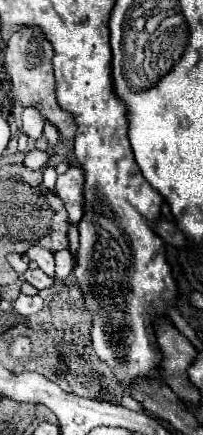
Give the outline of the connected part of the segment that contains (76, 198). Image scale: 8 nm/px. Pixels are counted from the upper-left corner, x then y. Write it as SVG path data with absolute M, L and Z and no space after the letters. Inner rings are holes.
M70 167L64 175L58 175L56 195L64 201L68 221L74 225L82 217L82 205L84 205L82 189L84 189L84 171L80 167Z

